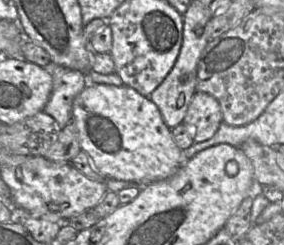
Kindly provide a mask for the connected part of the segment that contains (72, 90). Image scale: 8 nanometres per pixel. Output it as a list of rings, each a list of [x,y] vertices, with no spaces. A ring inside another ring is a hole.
[[[51,60],[44,68],[52,75],[53,89],[43,111],[53,117],[62,129],[72,121],[73,101],[88,84],[88,78],[78,70],[60,66]]]

